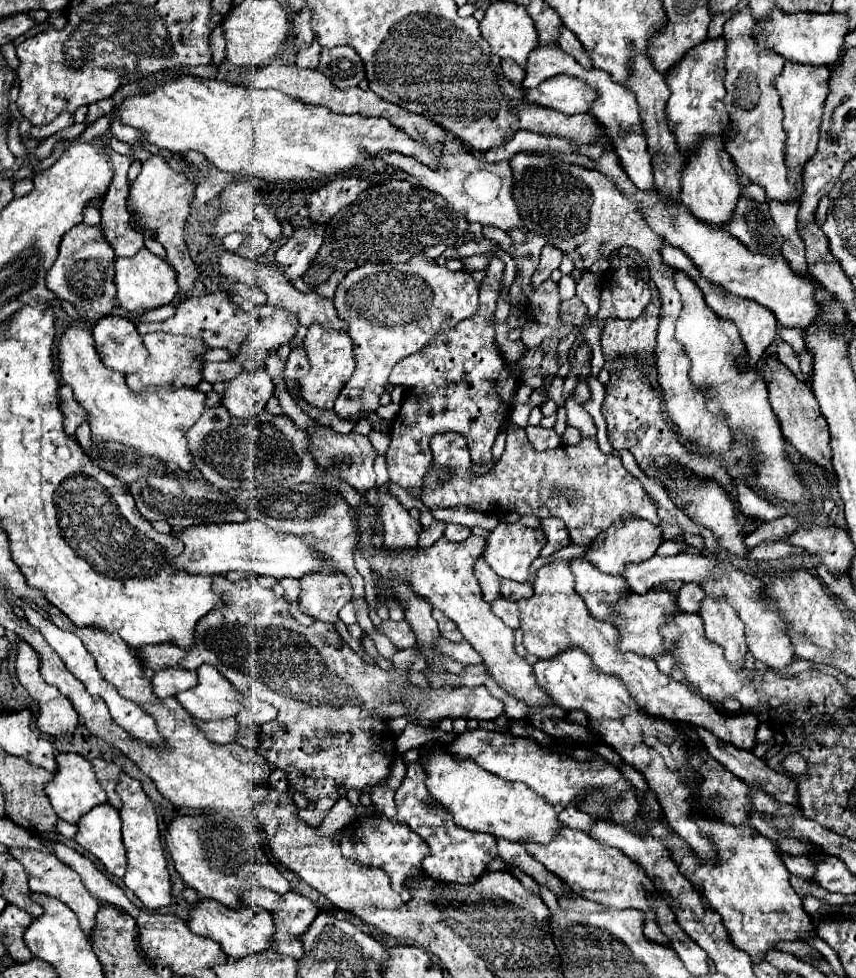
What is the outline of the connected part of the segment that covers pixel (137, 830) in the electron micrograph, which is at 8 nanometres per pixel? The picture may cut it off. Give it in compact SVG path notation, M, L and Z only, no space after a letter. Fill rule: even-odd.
M121 773L117 779L115 791L119 793L123 807L119 809L121 821L123 821L123 843L127 849L127 873L123 877L127 889L131 889L141 903L147 909L159 909L171 903L171 883L167 873L167 861L163 855L163 847L159 841L159 829L157 829L157 817L155 809L149 801L149 797L143 793L141 783L137 779L131 779L129 775Z

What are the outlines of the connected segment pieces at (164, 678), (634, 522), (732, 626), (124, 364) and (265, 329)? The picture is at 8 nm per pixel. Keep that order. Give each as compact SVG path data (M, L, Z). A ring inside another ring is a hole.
M165 669L165 671L157 671L151 683L153 683L155 695L165 699L165 697L171 697L171 695L177 695L181 691L195 687L197 673L191 673L185 669Z
M629 517L629 519L621 519L619 523L615 523L613 527L603 531L601 535L597 535L597 539L589 545L589 549L583 557L589 559L599 571L609 573L609 575L619 575L627 565L641 563L641 561L653 557L657 547L661 545L661 541L663 541L663 533L659 527L655 527L653 523L649 523L645 519Z
M705 597L699 615L705 621L707 637L719 647L723 647L725 659L735 667L743 667L745 655L749 651L745 643L743 623L735 615L735 611L725 603L725 599Z
M117 315L103 317L93 327L95 349L105 363L105 367L119 371L123 375L143 367L147 359L145 345L133 321Z
M273 307L273 315L269 319L263 317L253 325L233 361L241 363L243 371L255 371L263 367L263 361L273 349L287 345L295 337L297 327L299 319L293 315L293 311L285 311L285 307Z

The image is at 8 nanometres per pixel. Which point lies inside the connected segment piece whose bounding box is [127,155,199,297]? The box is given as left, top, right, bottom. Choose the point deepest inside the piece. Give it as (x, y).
(161, 197)

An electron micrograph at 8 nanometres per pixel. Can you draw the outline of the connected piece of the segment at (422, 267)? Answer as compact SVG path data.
M413 255L403 265L377 265L369 263L349 271L343 281L337 285L333 297L335 309L341 319L349 323L349 337L353 339L353 353L355 353L355 373L347 381L345 389L337 397L335 413L341 419L359 419L359 411L377 411L379 397L385 391L389 373L397 361L407 355L413 355L425 347L435 333L455 327L459 321L471 317L479 305L479 287L471 275L465 271L449 271L445 265L437 265L423 255Z

